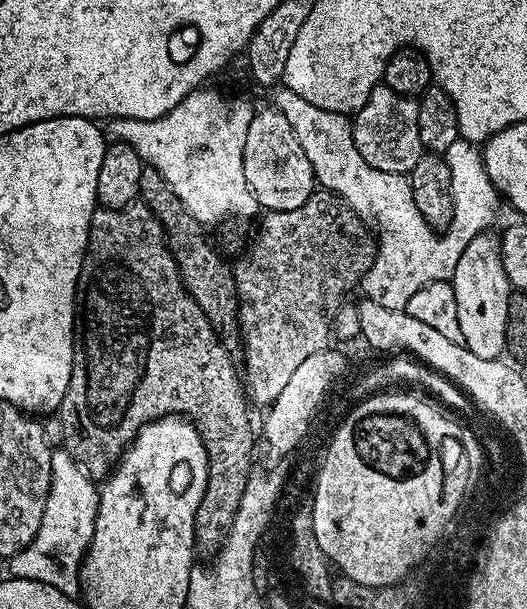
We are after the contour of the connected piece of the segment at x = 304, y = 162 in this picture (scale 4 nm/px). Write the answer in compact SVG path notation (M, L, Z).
M274 108L256 109L252 113L249 132L245 132L243 163L245 164L245 180L253 192L256 203L264 211L301 208L301 204L305 204L305 200L309 200L309 196L317 189L313 164L309 164L309 156L305 156L305 148L301 148L293 128L289 128L289 120L285 120L285 116L281 116L281 112Z

